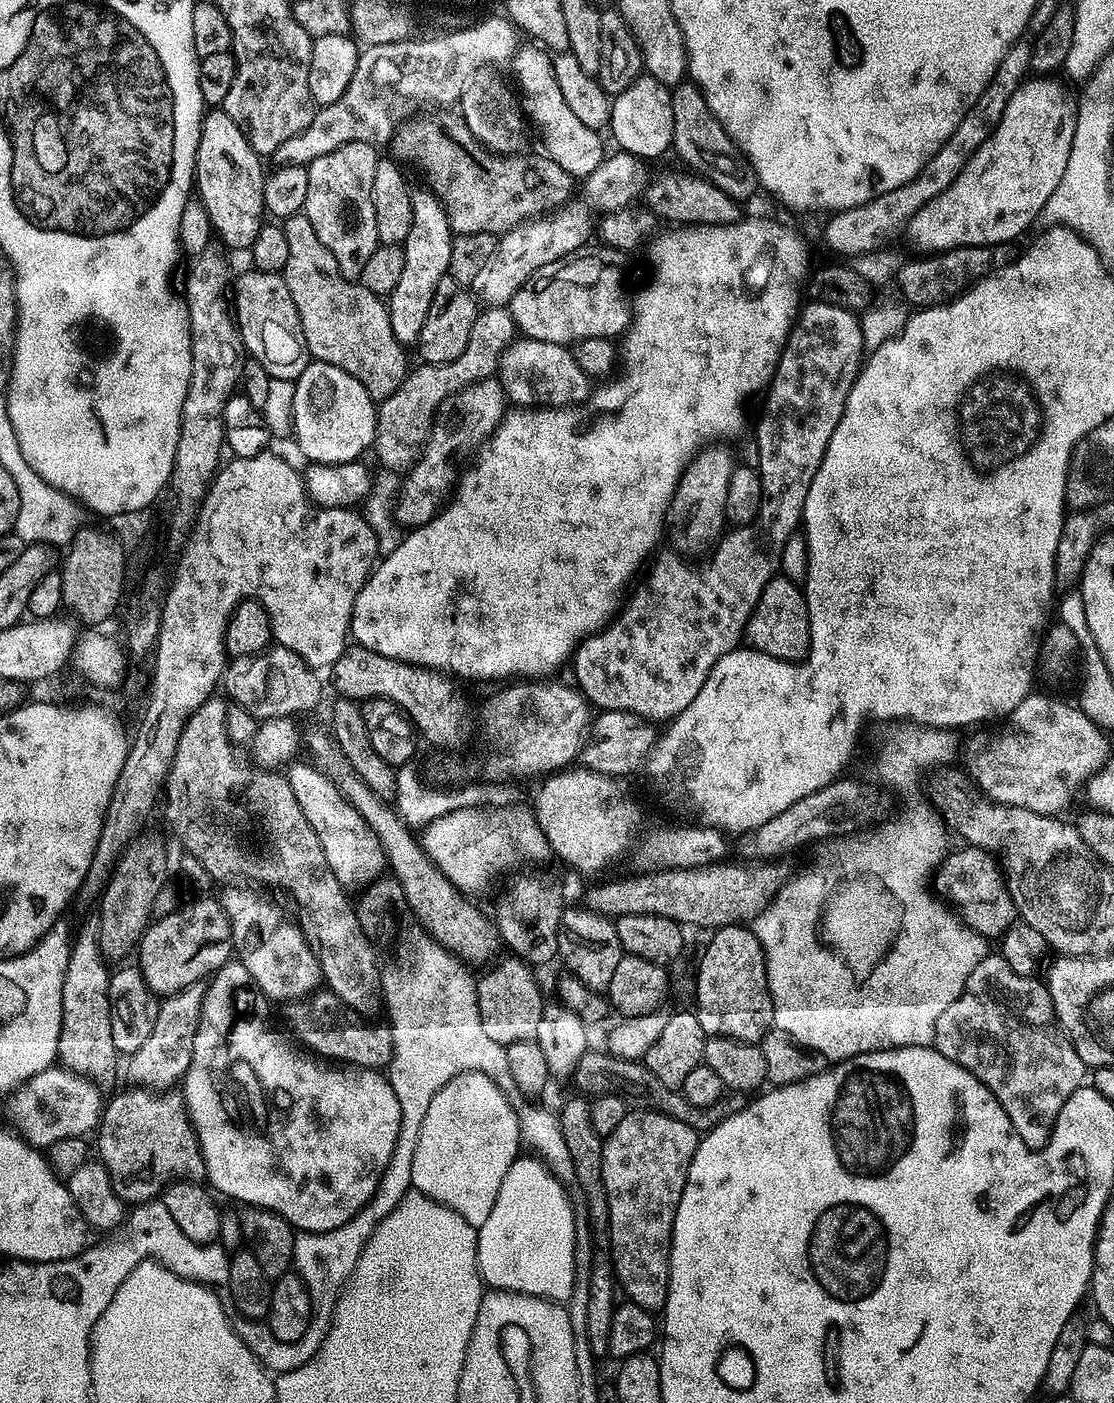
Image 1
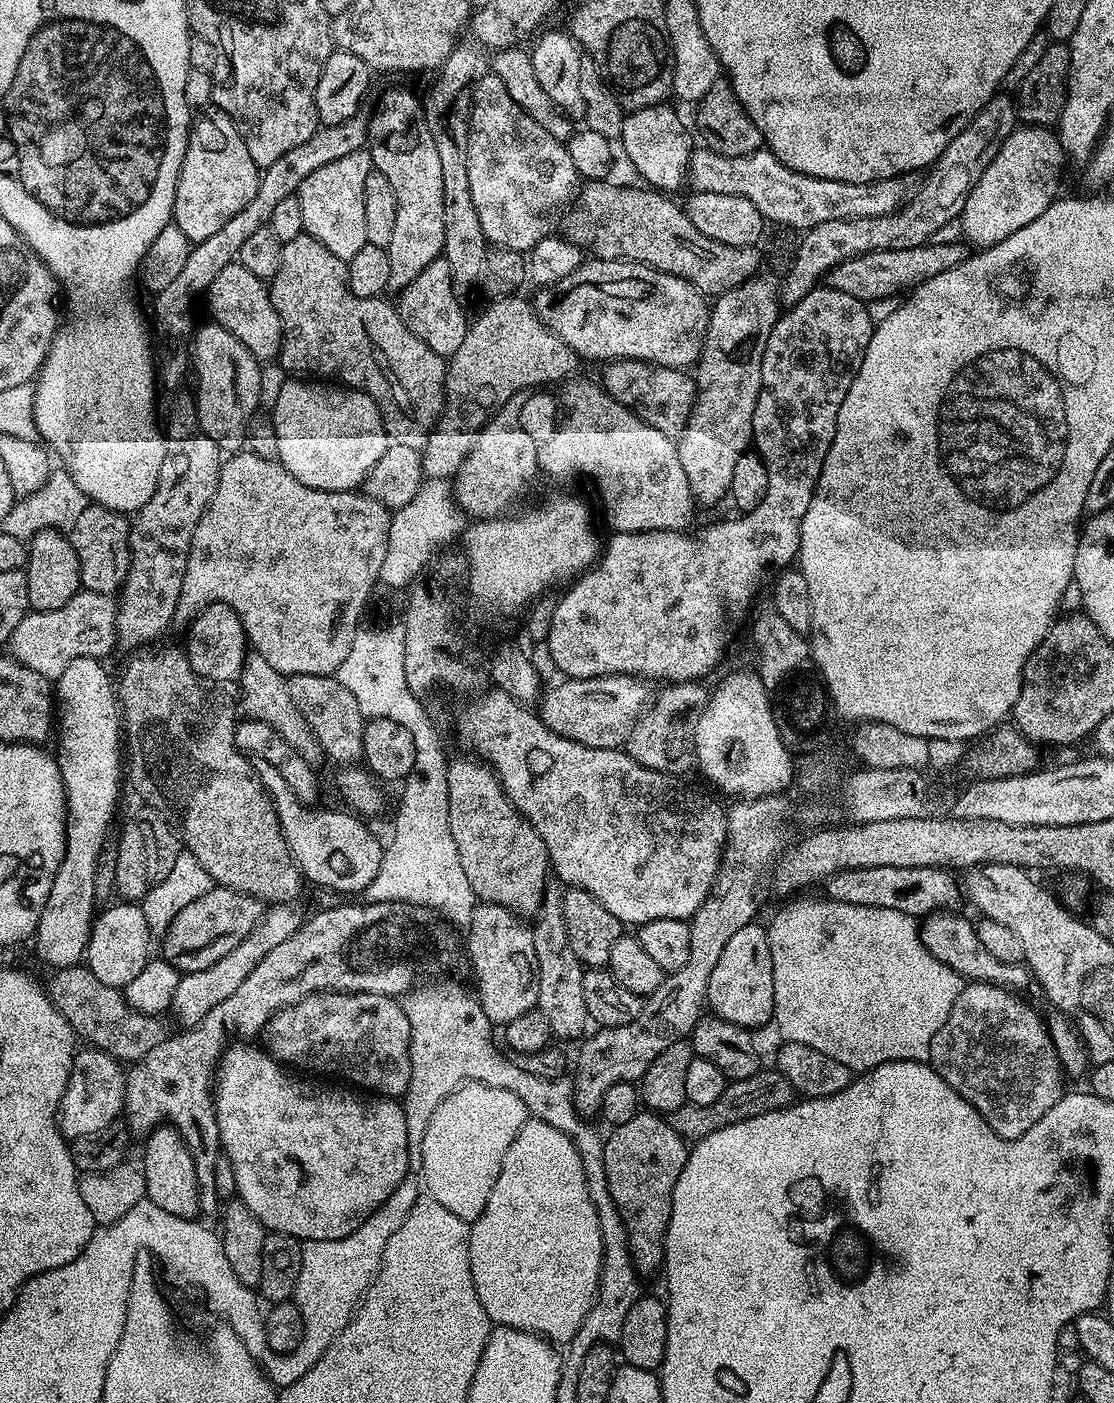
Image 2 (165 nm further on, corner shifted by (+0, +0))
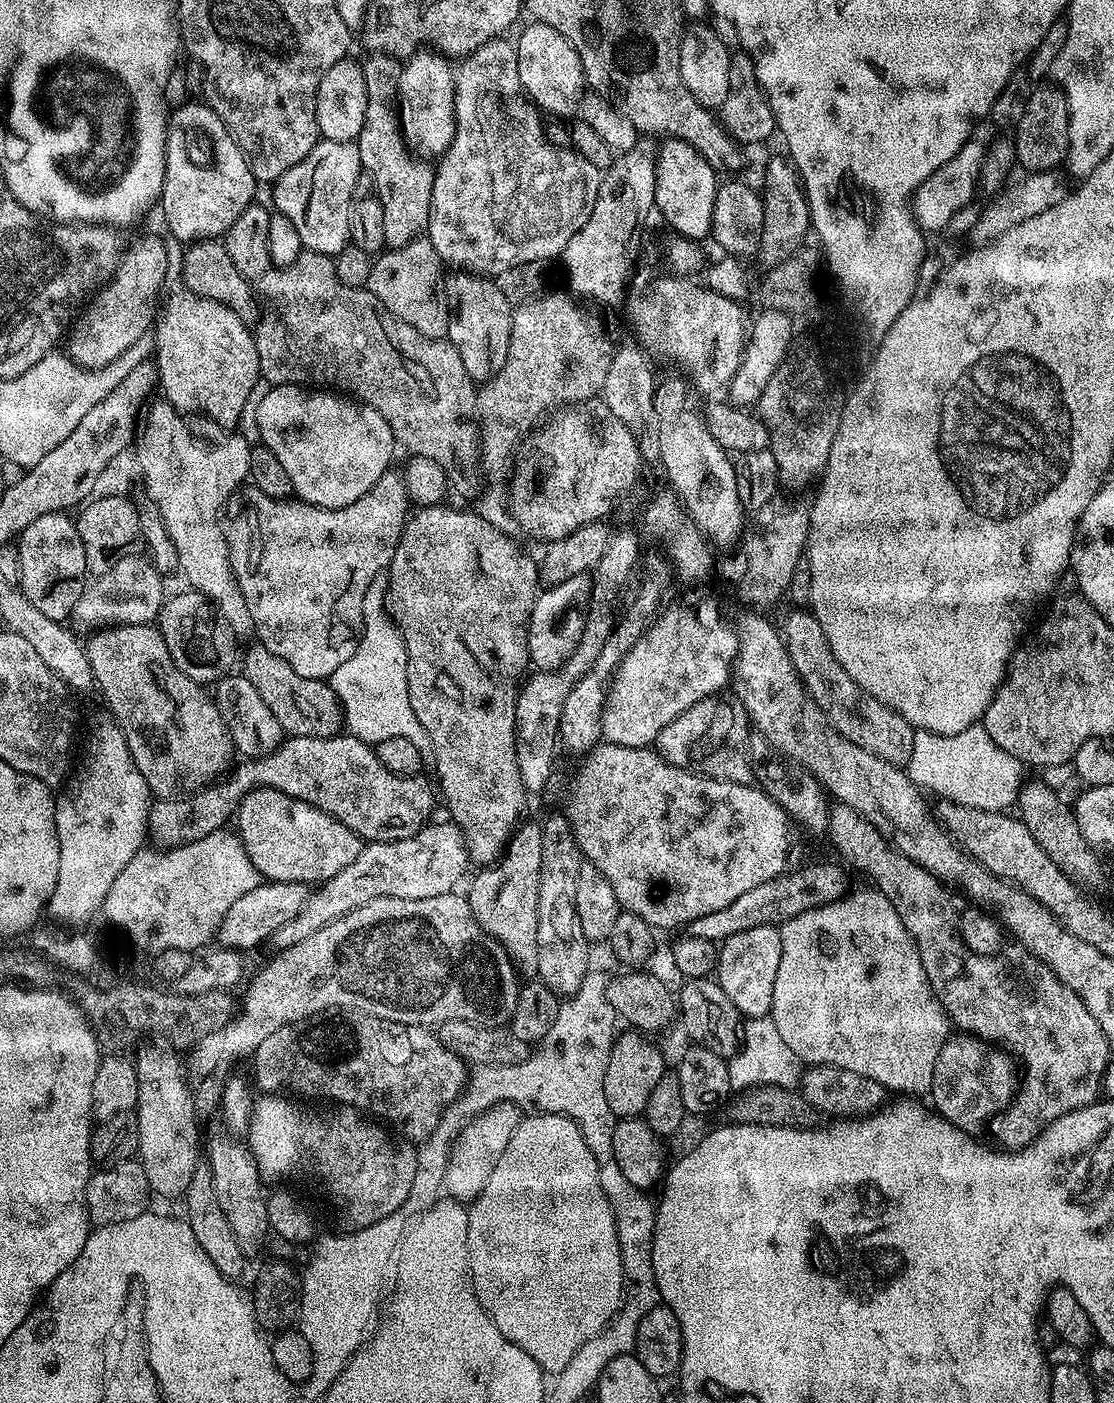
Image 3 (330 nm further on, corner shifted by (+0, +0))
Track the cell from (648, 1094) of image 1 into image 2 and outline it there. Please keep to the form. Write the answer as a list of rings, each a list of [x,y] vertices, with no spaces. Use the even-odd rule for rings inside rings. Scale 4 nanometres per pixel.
[[[761,1070],[750,1074],[750,1078],[725,1083],[722,1095],[715,1102],[710,1102],[710,1106],[698,1106],[686,1102],[678,1110],[670,1113],[670,1123],[672,1129],[684,1137],[685,1141],[695,1142],[706,1139],[710,1134],[718,1134],[718,1130],[726,1130],[726,1126],[734,1126],[746,1118],[758,1118],[758,1114],[787,1108],[793,1100],[794,1090],[781,1072]]]

